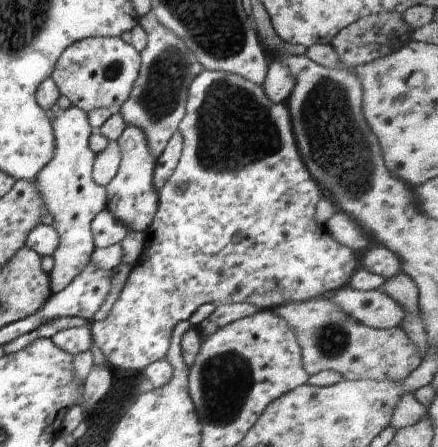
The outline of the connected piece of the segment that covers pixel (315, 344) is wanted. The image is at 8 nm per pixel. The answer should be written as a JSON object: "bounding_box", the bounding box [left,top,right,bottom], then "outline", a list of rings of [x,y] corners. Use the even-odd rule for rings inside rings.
{"bounding_box":[272,296,422,382],"outline":[[[323,296],[312,298],[303,302],[287,303],[283,306],[274,307],[272,310],[275,316],[283,318],[287,322],[287,326],[295,332],[295,338],[301,346],[301,358],[303,368],[309,376],[318,372],[333,371],[341,374],[343,379],[358,380],[393,380],[393,382],[401,382],[411,374],[419,365],[421,365],[422,357],[417,350],[417,346],[409,340],[407,332],[401,327],[393,327],[386,329],[369,328],[351,316],[347,316],[332,298],[325,299]]]}

